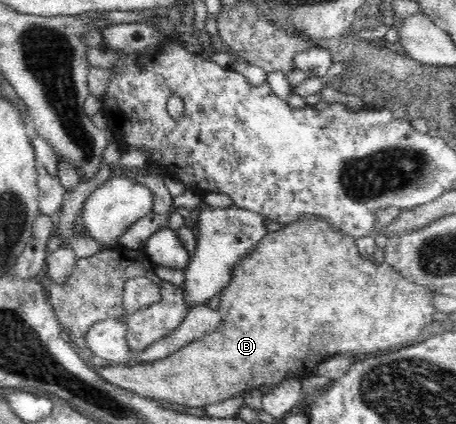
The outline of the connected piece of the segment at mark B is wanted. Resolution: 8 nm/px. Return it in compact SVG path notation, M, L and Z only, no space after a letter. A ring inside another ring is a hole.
M302 216L300 220L296 220L292 224L286 224L283 227L281 231L268 232L258 242L258 246L254 248L254 253L251 253L245 260L235 266L231 284L227 285L227 288L219 295L221 305L217 312L220 312L223 322L218 331L210 333L208 336L202 336L198 340L192 340L190 344L186 344L178 352L162 360L136 366L92 366L93 369L110 384L114 384L128 392L134 392L139 396L144 396L146 399L161 399L188 407L199 407L244 396L249 391L261 389L264 385L276 386L287 375L310 376L313 374L318 361L338 353L346 353L346 355L352 355L352 357L360 359L372 356L375 352L386 352L389 348L396 350L396 346L400 346L400 349L409 347L414 345L414 340L422 334L422 330L425 327L434 323L433 314L436 311L435 306L433 306L434 298L439 295L434 289L430 289L428 285L416 285L406 280L398 271L392 269L390 265L386 265L386 262L378 265L373 257L360 257L356 239L348 234L339 232L337 228L330 226L321 216Z

